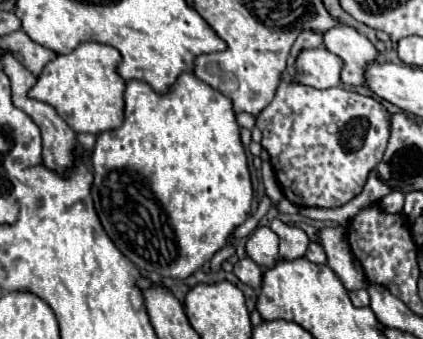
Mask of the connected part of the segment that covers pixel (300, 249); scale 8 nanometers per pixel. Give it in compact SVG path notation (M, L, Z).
M273 219L273 223L269 225L277 237L279 237L279 255L281 259L297 259L303 257L309 245L309 237L303 229L299 227L291 227L279 219Z

